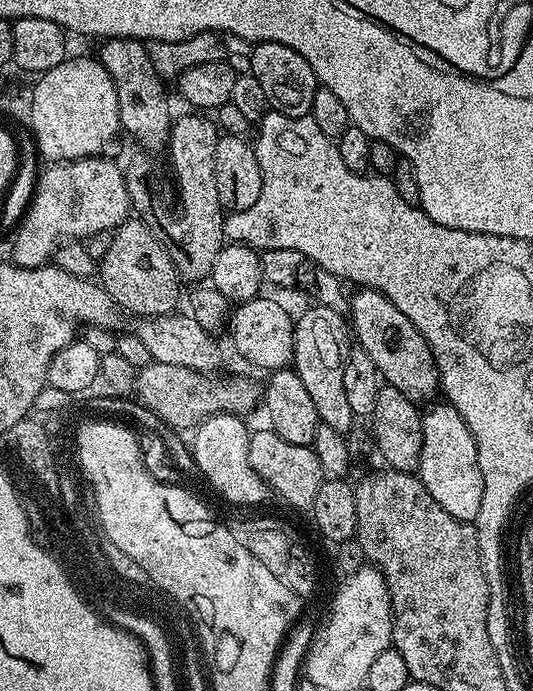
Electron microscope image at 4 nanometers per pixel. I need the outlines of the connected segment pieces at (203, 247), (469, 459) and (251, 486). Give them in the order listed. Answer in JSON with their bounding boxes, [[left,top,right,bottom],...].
[[124,115,226,282],[418,402,484,521],[192,414,270,504]]

